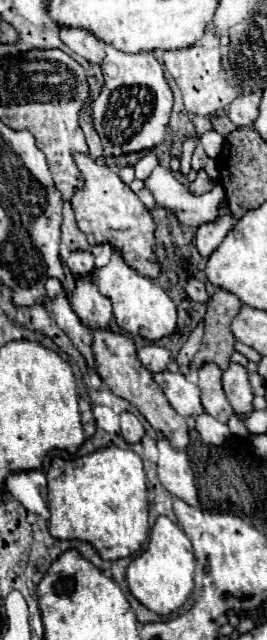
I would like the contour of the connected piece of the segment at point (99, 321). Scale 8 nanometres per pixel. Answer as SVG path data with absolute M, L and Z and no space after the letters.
M94 274L76 278L76 288L72 292L72 306L88 328L92 330L108 328L112 318L112 302L98 290Z

